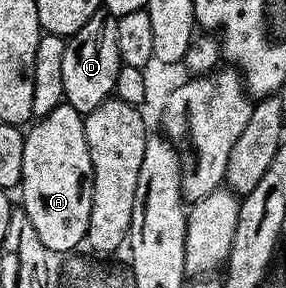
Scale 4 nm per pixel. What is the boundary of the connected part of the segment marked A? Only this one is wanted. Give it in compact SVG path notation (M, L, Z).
M58 105L49 111L49 115L38 118L26 130L23 139L25 163L21 163L24 191L21 207L29 215L29 223L33 223L41 243L45 243L51 255L67 255L75 251L70 249L79 244L82 246L89 231L93 167L85 143L83 118L84 114L78 113L73 106Z

